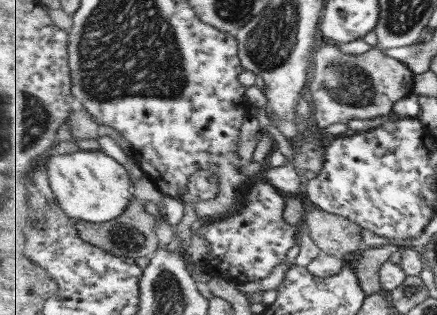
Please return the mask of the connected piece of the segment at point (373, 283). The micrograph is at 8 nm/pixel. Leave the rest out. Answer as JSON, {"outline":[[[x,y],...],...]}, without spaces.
{"outline":[[[390,244],[382,246],[374,254],[367,251],[357,259],[356,272],[361,282],[361,287],[369,296],[382,292],[380,280],[380,267],[391,259],[391,255],[399,251],[399,246]]]}

